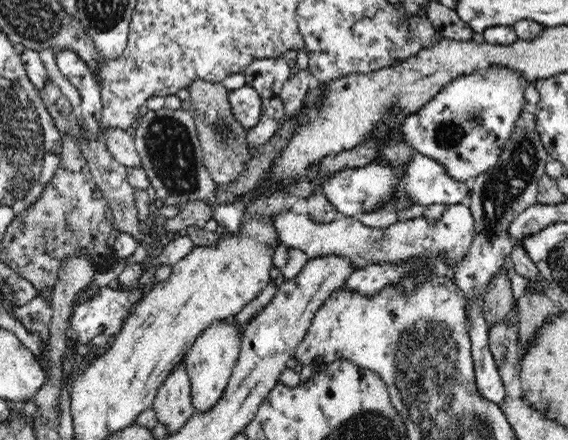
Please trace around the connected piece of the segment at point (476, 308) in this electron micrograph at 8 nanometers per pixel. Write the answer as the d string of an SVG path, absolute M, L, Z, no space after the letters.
M483 302L470 307L471 356L474 363L476 393L486 401L497 404L506 393L494 357L489 348L489 332L481 310Z

